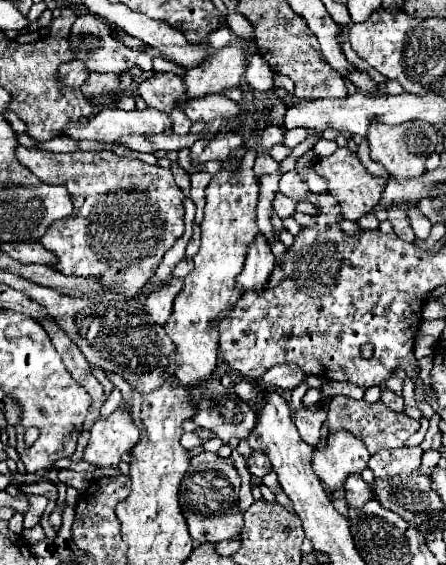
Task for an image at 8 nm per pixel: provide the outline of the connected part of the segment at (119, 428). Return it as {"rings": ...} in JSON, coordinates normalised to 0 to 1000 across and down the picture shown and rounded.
{"rings":[[[287,710],[247,735],[220,738],[202,781],[188,798],[188,816],[220,827],[265,827],[269,809],[287,802],[314,777],[314,763],[296,738],[296,720]]]}

